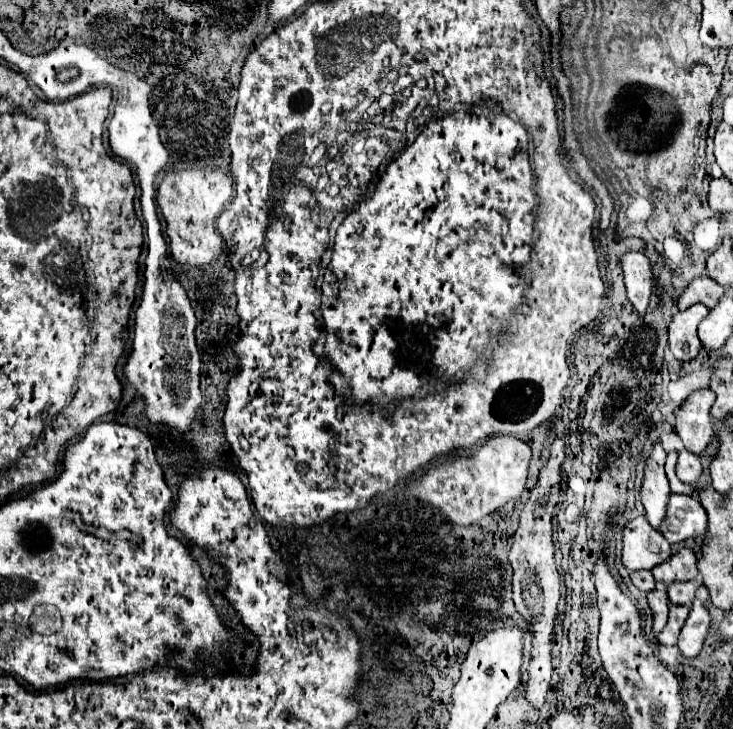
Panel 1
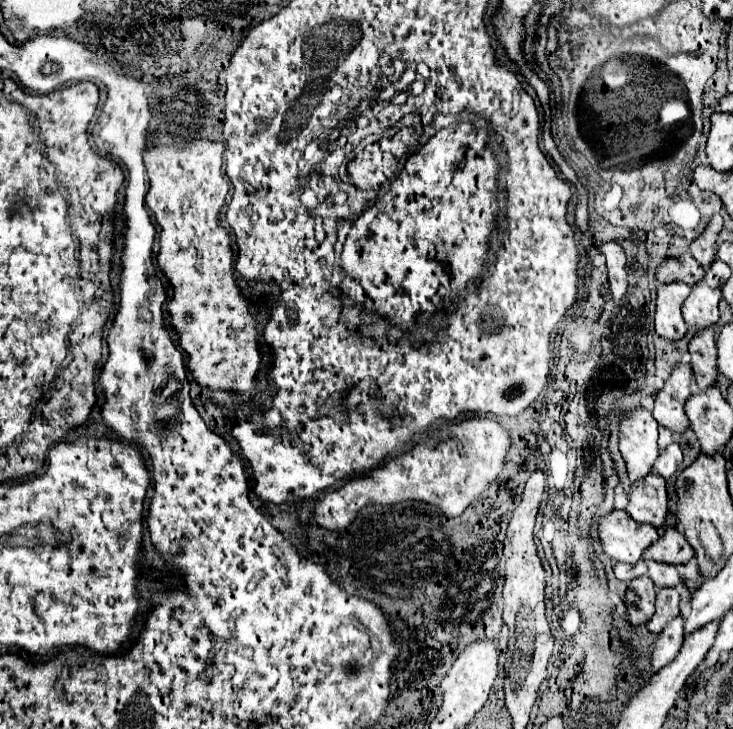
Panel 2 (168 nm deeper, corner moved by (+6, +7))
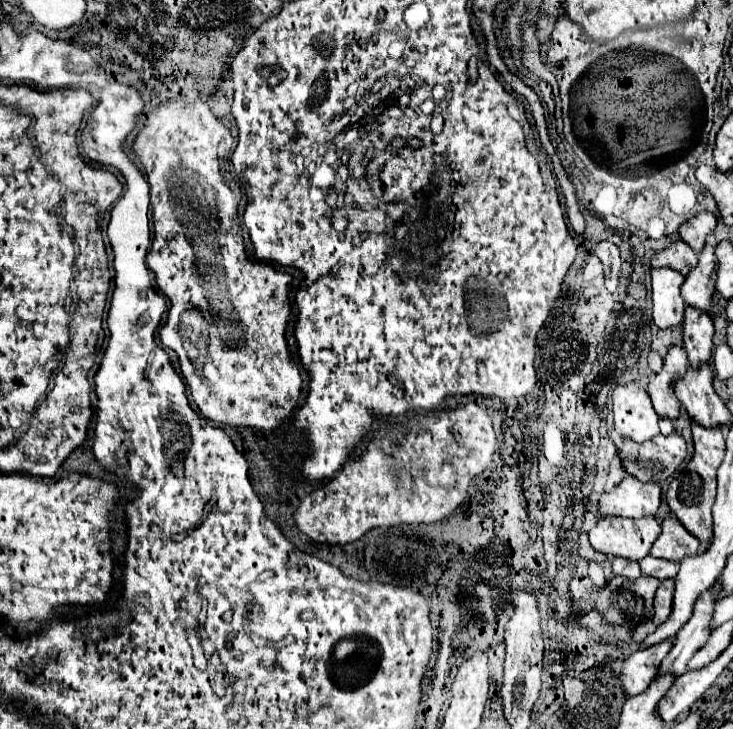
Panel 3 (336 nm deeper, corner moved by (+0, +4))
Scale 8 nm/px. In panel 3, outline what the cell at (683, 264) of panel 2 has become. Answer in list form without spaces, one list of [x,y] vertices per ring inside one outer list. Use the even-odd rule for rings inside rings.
[[[674,241],[652,257],[652,267],[674,267],[682,275],[686,275],[686,271],[690,271],[694,263],[698,263],[698,255],[682,241]]]

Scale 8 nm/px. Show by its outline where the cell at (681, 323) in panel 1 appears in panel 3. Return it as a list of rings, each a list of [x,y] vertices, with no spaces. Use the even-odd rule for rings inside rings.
[[[670,267],[652,269],[652,319],[660,329],[682,323],[682,311],[686,309],[680,285],[682,275]]]

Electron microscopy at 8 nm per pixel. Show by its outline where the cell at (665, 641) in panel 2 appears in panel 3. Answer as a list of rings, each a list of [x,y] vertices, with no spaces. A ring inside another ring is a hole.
[[[658,643],[654,647],[638,649],[636,653],[628,655],[622,661],[622,669],[618,673],[622,693],[626,697],[634,697],[646,691],[646,687],[656,677],[658,663],[668,655],[668,651],[670,651],[670,643]]]

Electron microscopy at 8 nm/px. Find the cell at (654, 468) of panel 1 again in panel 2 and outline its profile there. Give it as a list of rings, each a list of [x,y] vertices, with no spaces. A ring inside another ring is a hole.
[[[638,408],[630,414],[622,416],[620,422],[620,452],[622,458],[626,460],[626,468],[628,468],[628,476],[632,480],[632,484],[644,480],[650,472],[652,472],[652,464],[658,458],[658,424],[652,416],[652,412],[648,412],[646,408]]]

